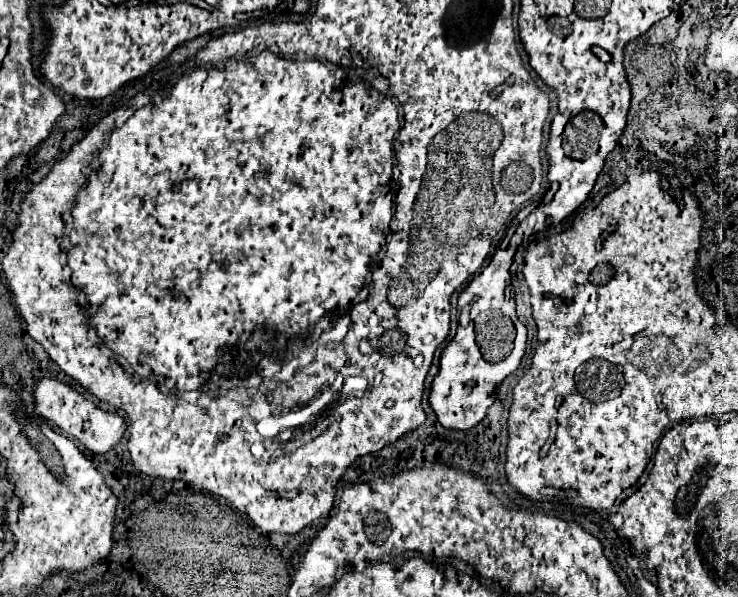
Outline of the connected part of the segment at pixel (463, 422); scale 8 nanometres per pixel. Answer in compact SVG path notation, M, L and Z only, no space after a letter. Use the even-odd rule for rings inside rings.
M512 292L504 294L500 298L498 306L500 306L498 320L504 316L508 320L510 334L514 334L512 350L504 360L500 360L496 364L490 364L490 362L486 362L482 358L482 352L480 352L480 348L476 344L474 326L474 319L480 312L470 312L471 321L468 326L465 329L457 329L454 339L440 354L440 370L432 380L432 388L430 388L430 398L428 400L430 400L432 410L438 416L438 422L448 430L470 430L472 426L476 426L486 416L486 410L494 404L494 400L496 400L494 392L500 386L500 382L520 366L520 360L524 356L524 346L526 346L526 328L516 316L516 302L514 302ZM474 346L478 348L478 352L468 352Z

